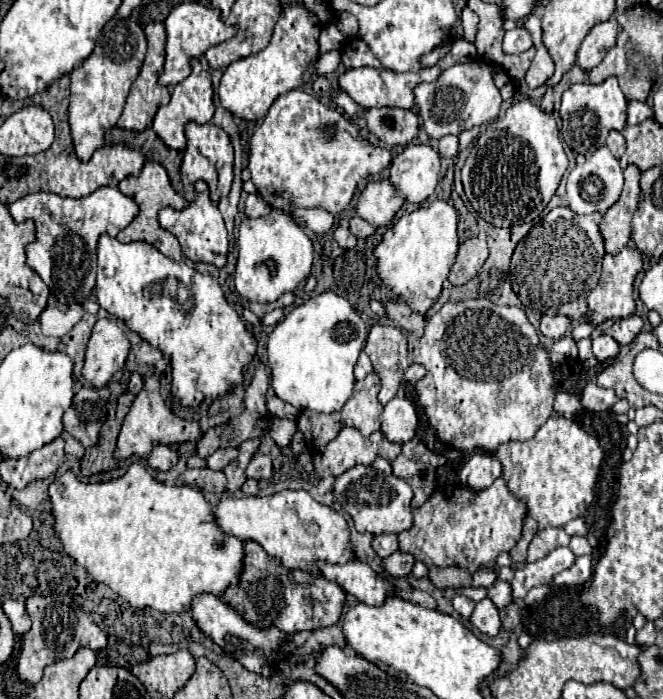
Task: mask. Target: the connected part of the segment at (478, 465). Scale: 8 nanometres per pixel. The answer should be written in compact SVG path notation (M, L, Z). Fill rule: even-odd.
M474 454L460 472L460 482L472 490L488 488L502 474L502 464L490 454Z

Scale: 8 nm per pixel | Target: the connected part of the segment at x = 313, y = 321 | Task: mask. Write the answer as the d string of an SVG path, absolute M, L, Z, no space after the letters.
M330 290L312 296L300 306L290 308L284 320L278 322L272 334L268 336L268 366L272 370L272 388L276 396L280 396L284 402L292 404L298 410L310 408L326 414L340 410L348 400L348 396L352 396L352 388L354 388L352 370L358 360L358 354L364 350L366 338L368 338L368 328L362 316L352 308L352 304L346 298Z

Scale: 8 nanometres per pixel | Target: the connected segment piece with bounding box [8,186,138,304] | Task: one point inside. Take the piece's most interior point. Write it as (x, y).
(64, 253)

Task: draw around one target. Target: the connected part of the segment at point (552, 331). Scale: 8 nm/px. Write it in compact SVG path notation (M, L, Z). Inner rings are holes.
M542 316L542 320L540 320L540 332L552 340L562 338L566 334L568 326L570 326L568 316Z

